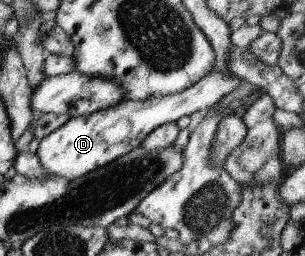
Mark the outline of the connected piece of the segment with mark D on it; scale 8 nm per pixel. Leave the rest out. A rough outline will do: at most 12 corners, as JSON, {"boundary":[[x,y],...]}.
{"boundary":[[210,71],[179,93],[69,117],[34,154],[77,179],[161,124],[212,108],[240,79]]}

